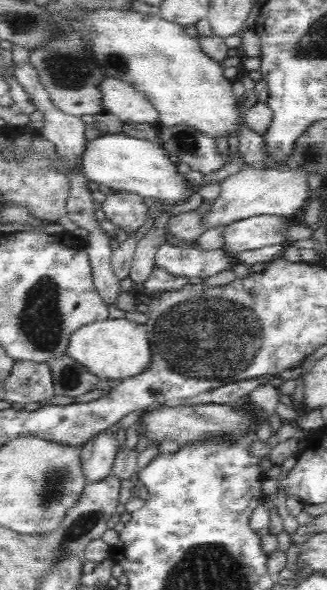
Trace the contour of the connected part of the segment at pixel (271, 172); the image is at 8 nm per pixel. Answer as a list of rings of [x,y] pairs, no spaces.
[[[244,164],[244,167],[221,181],[220,193],[210,203],[210,209],[203,213],[203,231],[226,227],[233,222],[255,217],[257,215],[273,215],[288,218],[298,209],[307,205],[308,183],[306,170],[278,170],[274,167],[258,167]]]

